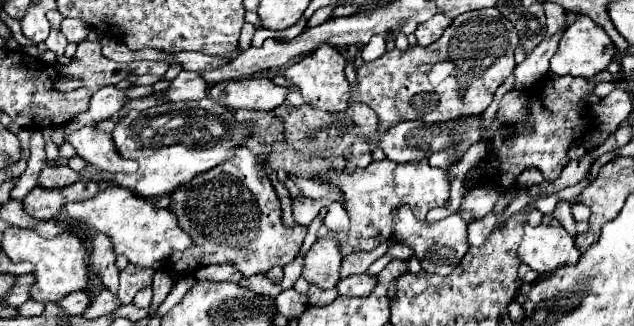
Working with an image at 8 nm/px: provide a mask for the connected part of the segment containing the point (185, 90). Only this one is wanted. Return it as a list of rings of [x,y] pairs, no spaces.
[[[180,71],[176,79],[170,81],[170,85],[162,93],[152,93],[162,103],[178,103],[178,101],[190,101],[190,99],[204,99],[206,97],[208,83],[200,77],[200,73],[192,71]]]

